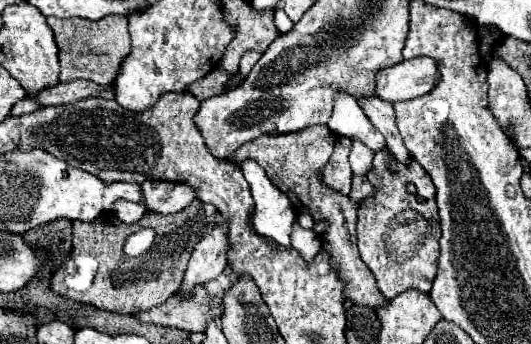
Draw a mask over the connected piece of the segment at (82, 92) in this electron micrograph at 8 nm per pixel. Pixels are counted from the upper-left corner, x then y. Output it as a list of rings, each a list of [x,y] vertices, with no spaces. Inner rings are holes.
[[[70,80],[70,84],[54,84],[54,88],[46,88],[42,92],[38,92],[38,96],[34,96],[32,100],[36,100],[42,106],[48,104],[70,104],[88,96],[96,96],[96,98],[114,98],[114,88],[112,86],[100,86],[94,84],[90,80]]]

